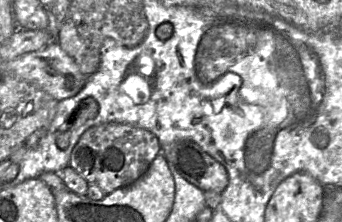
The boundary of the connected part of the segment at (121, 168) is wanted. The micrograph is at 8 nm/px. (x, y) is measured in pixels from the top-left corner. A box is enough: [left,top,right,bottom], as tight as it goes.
[68,122,160,194]

